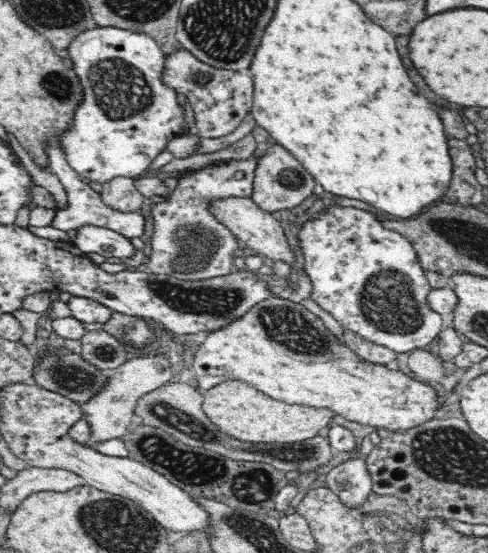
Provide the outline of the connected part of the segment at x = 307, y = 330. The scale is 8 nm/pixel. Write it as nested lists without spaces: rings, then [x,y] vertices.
[[[276,295],[257,303],[252,309],[248,310],[248,313],[245,313],[244,316],[239,317],[236,321],[230,323],[228,327],[209,333],[207,339],[200,344],[193,356],[193,366],[191,369],[196,376],[197,389],[201,393],[208,392],[210,388],[214,388],[224,381],[242,381],[246,384],[250,384],[251,387],[256,388],[258,392],[264,393],[275,401],[282,401],[288,405],[330,409],[332,412],[348,421],[355,421],[356,423],[369,425],[376,429],[382,428],[390,432],[390,434],[406,433],[406,431],[410,431],[410,429],[414,429],[414,427],[420,427],[420,425],[425,424],[427,421],[438,419],[439,414],[443,412],[441,408],[443,401],[441,401],[441,398],[437,395],[434,384],[420,382],[414,379],[414,377],[408,377],[406,374],[402,373],[401,370],[396,369],[394,365],[378,365],[362,359],[357,353],[354,353],[353,349],[350,349],[350,346],[345,344],[344,340],[336,337],[314,312],[310,311],[307,307],[304,307],[301,303],[294,303],[290,299],[278,298]]]

